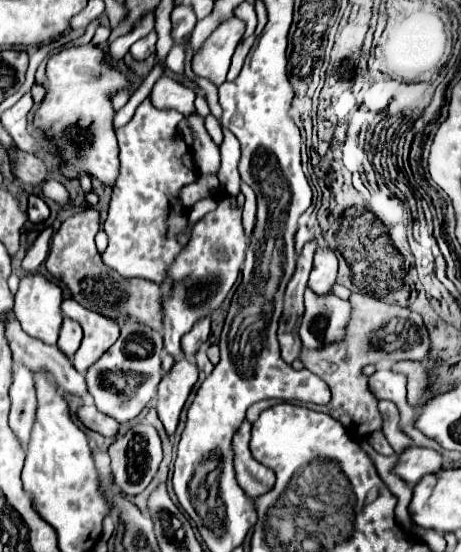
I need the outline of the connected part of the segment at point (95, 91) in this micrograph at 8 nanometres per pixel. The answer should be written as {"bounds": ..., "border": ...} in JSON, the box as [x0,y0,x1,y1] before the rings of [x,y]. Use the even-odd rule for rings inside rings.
{"bounds":[33,43,129,187],"border":[[[87,43],[65,47],[51,55],[45,77],[47,95],[35,111],[33,125],[57,147],[63,161],[59,167],[61,175],[69,181],[89,175],[99,183],[113,187],[119,171],[119,145],[113,127],[115,109],[111,105],[111,95],[129,89],[127,75],[107,65],[107,53],[101,47]]]}

